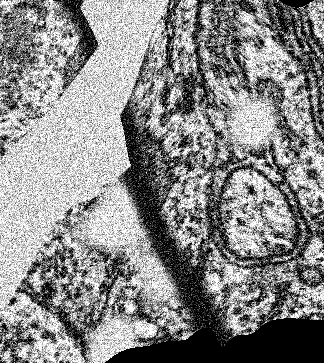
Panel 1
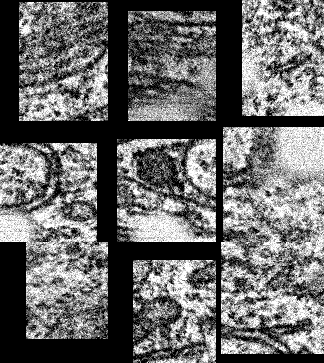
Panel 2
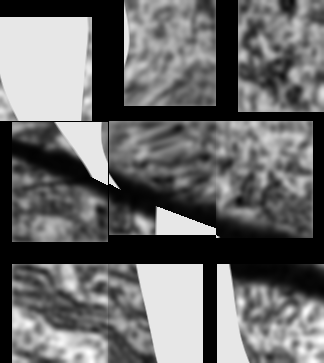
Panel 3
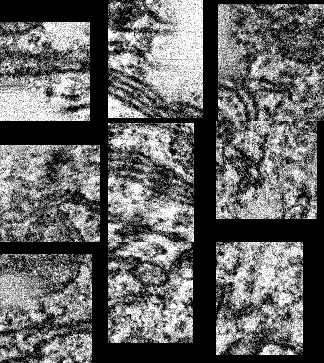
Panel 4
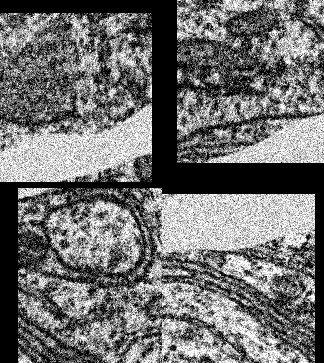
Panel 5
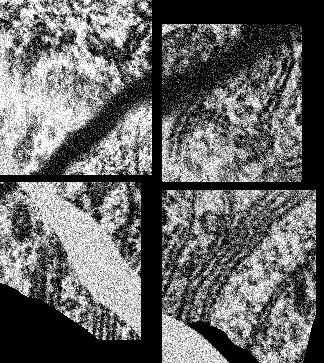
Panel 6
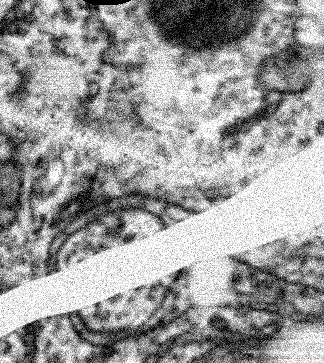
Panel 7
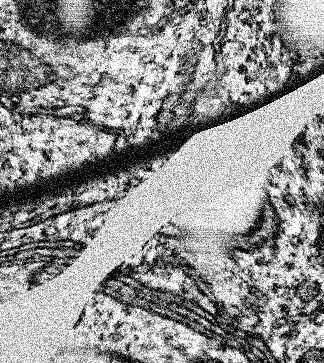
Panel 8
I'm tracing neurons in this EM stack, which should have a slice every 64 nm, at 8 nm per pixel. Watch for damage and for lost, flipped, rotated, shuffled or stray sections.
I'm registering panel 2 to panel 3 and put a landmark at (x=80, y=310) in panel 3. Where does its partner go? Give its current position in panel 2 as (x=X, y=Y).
(x=124, y=230)

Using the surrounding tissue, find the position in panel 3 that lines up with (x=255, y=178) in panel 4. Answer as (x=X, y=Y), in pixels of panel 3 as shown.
(x=280, y=97)

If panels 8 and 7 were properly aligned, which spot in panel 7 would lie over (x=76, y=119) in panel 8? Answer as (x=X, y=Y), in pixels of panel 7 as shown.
(x=240, y=139)

